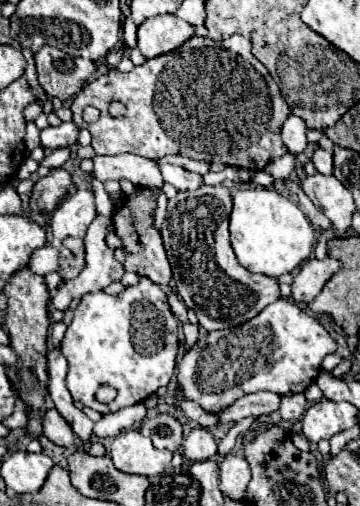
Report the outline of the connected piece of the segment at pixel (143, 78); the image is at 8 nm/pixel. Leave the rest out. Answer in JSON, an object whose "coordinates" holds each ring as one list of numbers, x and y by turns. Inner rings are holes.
{"coordinates":[[233,34,227,40,211,40,201,36,191,36,185,44,175,48,173,52,161,54,157,58,147,60,143,66,135,66,131,72,123,74,111,68,107,74,99,76,95,82,89,82,73,100,73,122,77,128,87,128,93,136,91,146,97,154,139,154,143,158,159,160,165,154,181,154,195,160,203,160,207,164,225,164,237,166,245,170,263,170,271,160,283,156,287,148,281,142,281,126,291,114,285,104,279,86,267,72,267,68,251,54,251,42,239,34],[121,102,127,108,127,114,115,118,109,114,109,104],[93,104,101,110,97,122,83,122,83,108]]}

